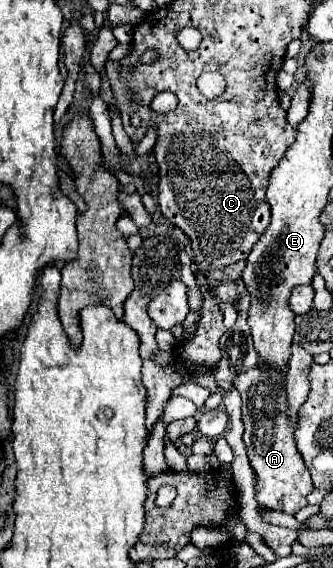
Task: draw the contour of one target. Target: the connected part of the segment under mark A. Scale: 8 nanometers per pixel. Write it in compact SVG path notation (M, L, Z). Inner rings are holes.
M254 366L248 372L244 372L242 376L234 378L234 388L240 392L240 398L242 398L242 422L246 426L244 444L248 450L250 466L254 468L254 474L256 474L258 508L282 510L286 514L296 514L300 508L306 506L306 496L314 490L314 486L310 480L310 472L308 472L304 460L300 458L300 452L296 450L294 426L292 426L292 422L288 422L288 416L284 414L284 406L286 406L284 382L286 382L286 374L280 374L278 370L262 370L262 368Z

